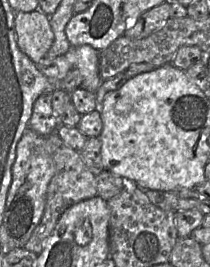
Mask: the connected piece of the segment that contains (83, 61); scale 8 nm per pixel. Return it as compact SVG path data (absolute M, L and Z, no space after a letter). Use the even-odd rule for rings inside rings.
M90 45L72 47L65 54L82 76L81 87L95 93L103 82L99 73L99 51Z

